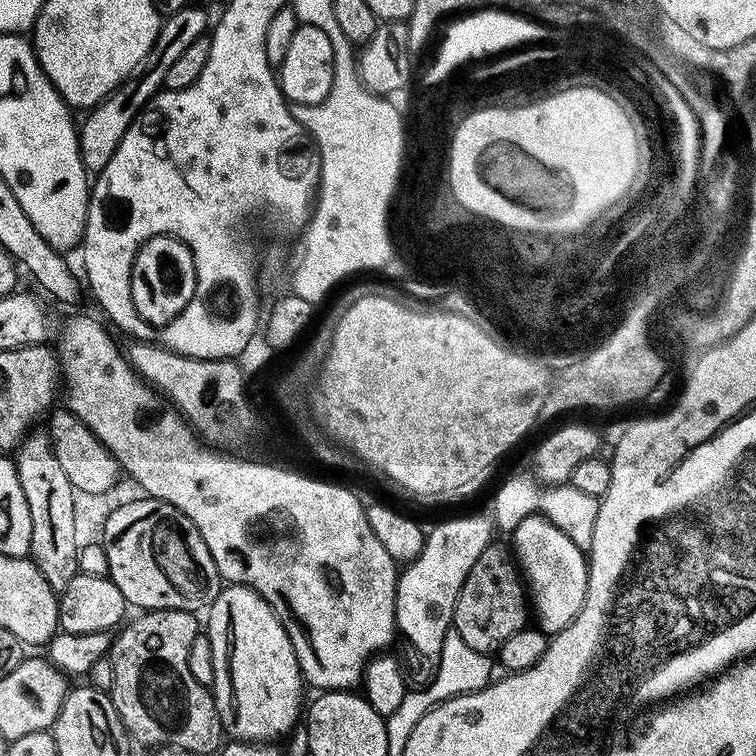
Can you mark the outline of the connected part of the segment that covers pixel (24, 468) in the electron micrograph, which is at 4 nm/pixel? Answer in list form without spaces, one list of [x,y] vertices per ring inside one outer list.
[[[29,431],[23,438],[22,447],[15,453],[14,463],[18,478],[22,482],[22,490],[26,494],[26,506],[30,506],[30,559],[36,564],[42,577],[46,578],[46,582],[49,583],[53,591],[57,594],[62,593],[66,590],[70,578],[76,576],[78,571],[80,549],[76,548],[74,542],[73,517],[75,491],[50,447],[47,431]]]

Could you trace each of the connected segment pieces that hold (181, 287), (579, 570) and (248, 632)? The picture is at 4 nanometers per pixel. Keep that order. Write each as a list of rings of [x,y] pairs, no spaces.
[[[154,238],[142,250],[132,256],[130,286],[134,288],[134,300],[142,316],[152,322],[166,322],[174,316],[190,298],[194,286],[192,260],[188,250],[172,238]]]
[[[539,514],[519,520],[511,529],[510,535],[515,559],[530,593],[535,627],[549,634],[566,630],[566,626],[570,626],[582,610],[588,593],[588,560],[585,549],[574,546],[574,542],[558,526]]]
[[[228,584],[221,587],[218,598],[210,605],[207,612],[208,624],[206,620],[206,634],[210,638],[210,650],[214,650],[214,682],[210,691],[216,703],[218,718],[222,722],[225,733],[236,742],[276,742],[279,736],[281,738],[287,737],[302,716],[302,704],[300,708],[300,684],[302,685],[302,677],[300,675],[300,663],[294,654],[294,646],[290,642],[282,622],[276,617],[271,606],[253,588],[249,588],[246,584]]]

